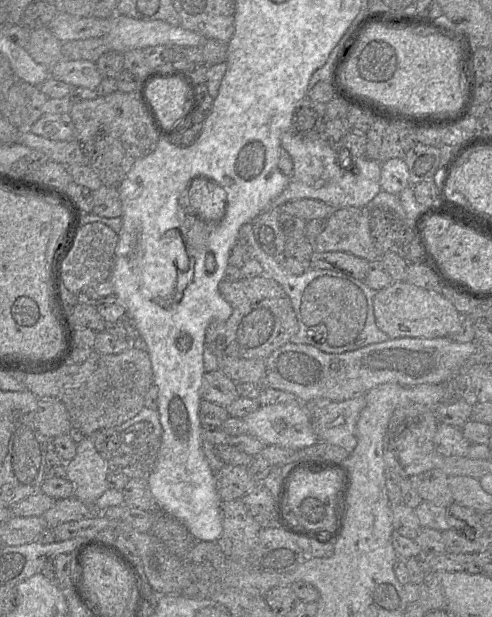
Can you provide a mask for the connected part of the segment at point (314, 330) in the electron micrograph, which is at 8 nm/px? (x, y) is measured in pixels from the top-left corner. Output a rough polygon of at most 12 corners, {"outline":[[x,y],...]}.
{"outline":[[237,244],[290,298],[290,342],[337,354],[390,339],[376,291],[330,269],[290,273],[257,245]]}

